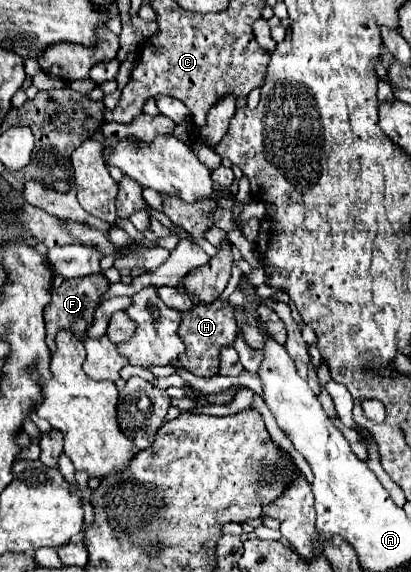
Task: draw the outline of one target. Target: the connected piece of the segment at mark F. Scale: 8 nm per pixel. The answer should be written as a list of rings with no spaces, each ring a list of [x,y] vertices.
[[[98,273],[98,275],[86,275],[80,279],[70,279],[64,281],[58,289],[52,291],[52,301],[48,303],[48,307],[44,309],[44,321],[46,321],[46,343],[50,347],[50,351],[56,351],[56,343],[54,337],[58,333],[60,327],[68,327],[74,331],[74,335],[80,339],[88,327],[88,323],[92,323],[92,315],[94,309],[100,303],[100,295],[108,289],[108,279]]]

